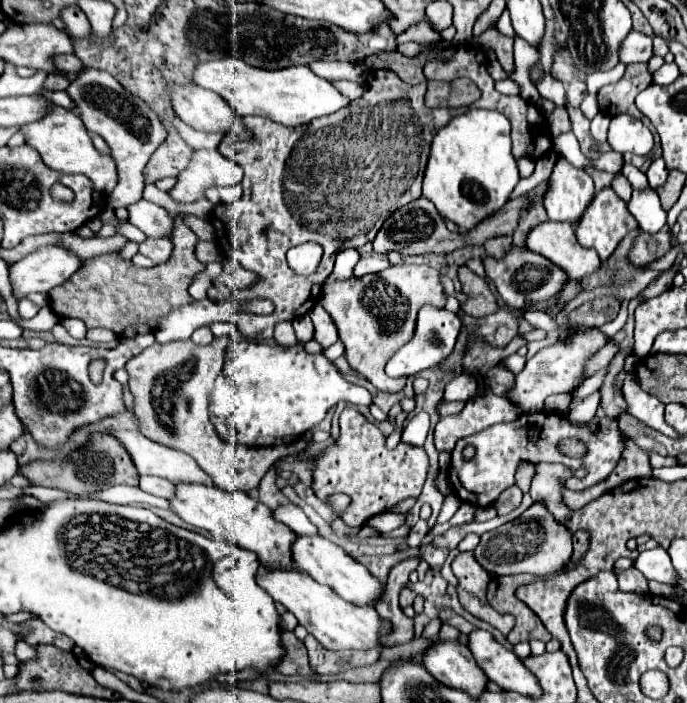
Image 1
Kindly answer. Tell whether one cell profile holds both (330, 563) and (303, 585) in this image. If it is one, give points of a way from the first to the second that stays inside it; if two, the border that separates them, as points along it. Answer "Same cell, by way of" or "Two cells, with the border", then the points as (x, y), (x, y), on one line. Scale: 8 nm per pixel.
Two cells, with the border (294, 568), (306, 572), (316, 582), (330, 587), (336, 594), (339, 594), (348, 602), (357, 605), (374, 605)

